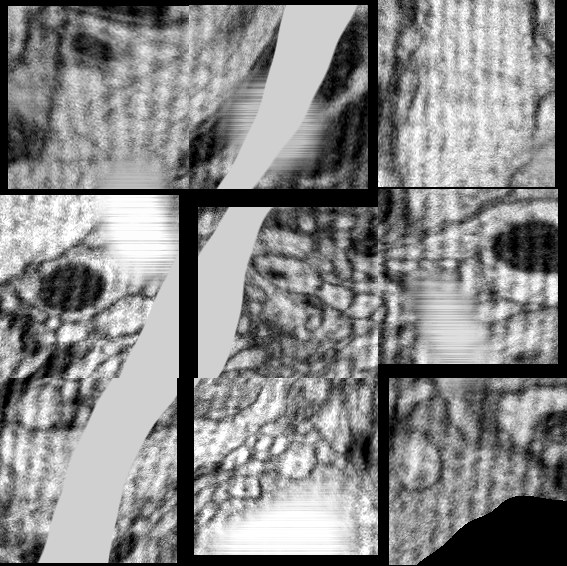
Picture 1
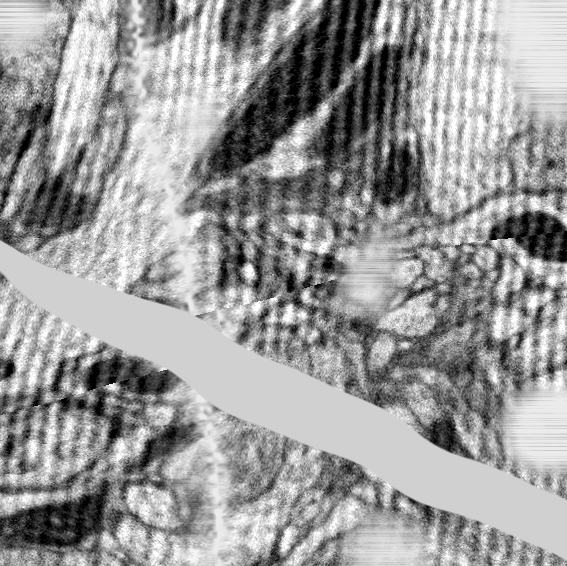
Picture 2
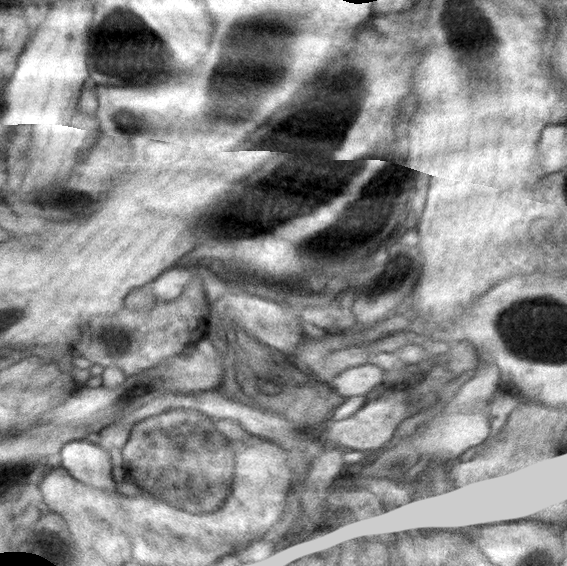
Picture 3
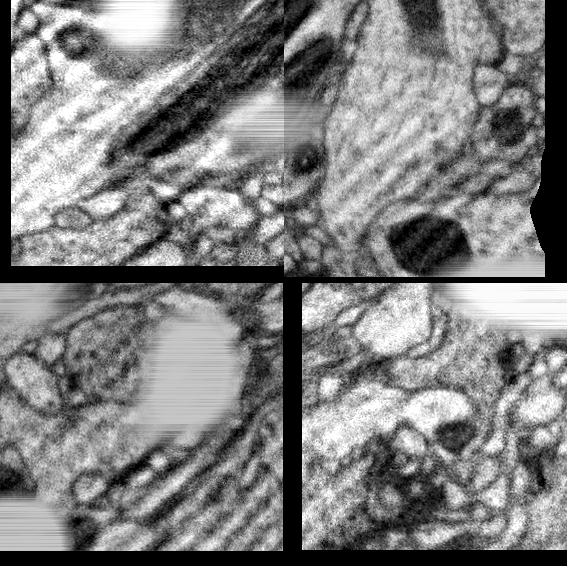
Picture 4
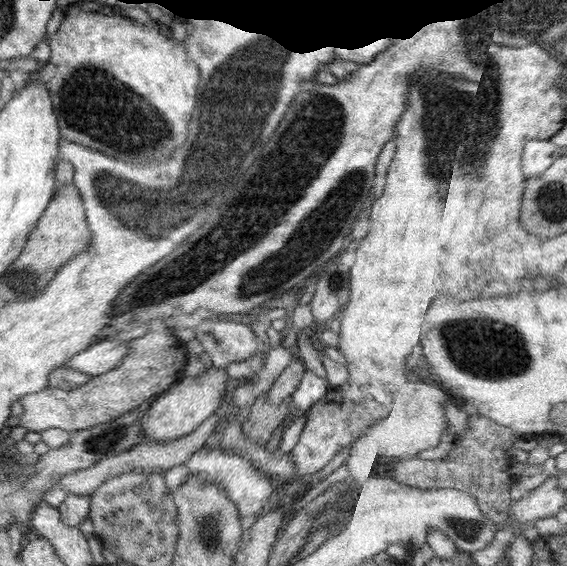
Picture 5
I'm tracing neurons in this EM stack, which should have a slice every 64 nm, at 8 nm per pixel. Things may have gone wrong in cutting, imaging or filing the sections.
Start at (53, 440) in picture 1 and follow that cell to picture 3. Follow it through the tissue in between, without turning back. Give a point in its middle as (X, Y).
(167, 541)

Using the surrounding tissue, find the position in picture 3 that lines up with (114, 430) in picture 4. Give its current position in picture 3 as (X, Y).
(171, 533)

